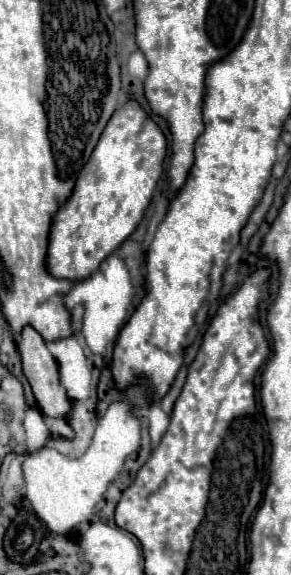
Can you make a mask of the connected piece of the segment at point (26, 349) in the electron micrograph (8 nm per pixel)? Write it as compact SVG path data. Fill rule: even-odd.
M30 325L22 329L16 341L22 371L34 391L36 403L50 417L66 417L70 411L70 399L58 383L58 365L46 349L46 341Z

